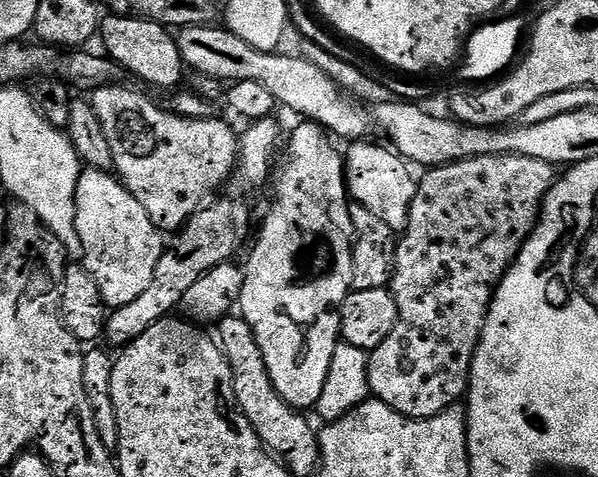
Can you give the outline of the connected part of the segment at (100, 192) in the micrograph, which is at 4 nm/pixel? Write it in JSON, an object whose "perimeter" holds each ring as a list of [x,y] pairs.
{"perimeter":[[[96,168],[81,170],[75,190],[75,224],[82,241],[82,265],[98,285],[107,308],[128,305],[147,290],[154,279],[166,241],[146,209],[117,176]]]}

